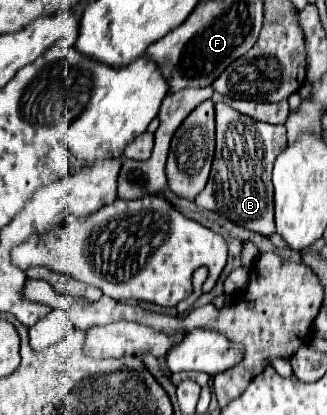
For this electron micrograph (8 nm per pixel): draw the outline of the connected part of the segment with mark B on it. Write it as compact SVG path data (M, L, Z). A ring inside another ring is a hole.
M219 100L215 102L215 128L217 148L211 176L201 196L197 196L201 210L211 210L251 232L271 236L275 232L271 168L275 158L287 148L285 126L257 122Z

